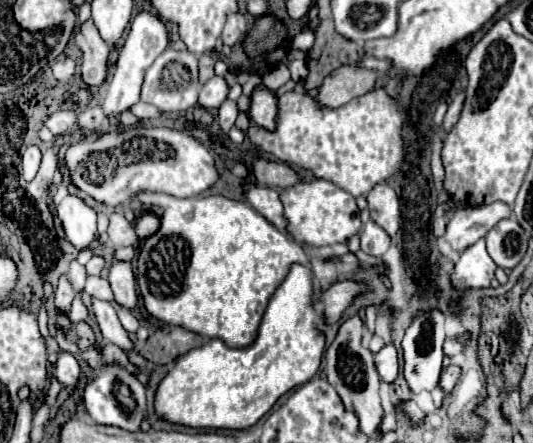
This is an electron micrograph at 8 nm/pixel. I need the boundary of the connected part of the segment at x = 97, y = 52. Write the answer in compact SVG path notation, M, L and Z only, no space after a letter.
M85 22L75 30L75 42L83 52L83 64L81 64L81 78L83 82L93 88L101 86L107 80L107 68L109 68L109 46L101 40L99 32L95 30L93 22Z

